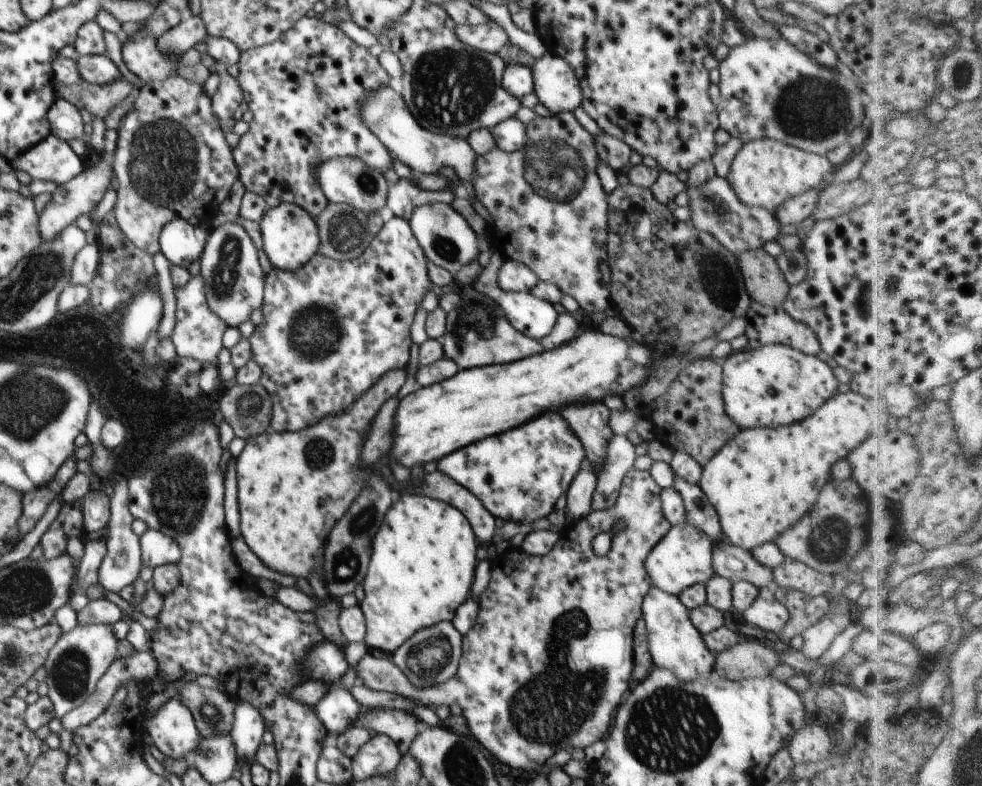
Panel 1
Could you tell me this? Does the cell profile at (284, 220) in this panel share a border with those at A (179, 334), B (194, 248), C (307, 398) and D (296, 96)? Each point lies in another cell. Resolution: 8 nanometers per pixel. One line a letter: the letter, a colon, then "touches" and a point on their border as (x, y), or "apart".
A: apart
B: apart
C: touches (295, 269)
D: touches (297, 205)

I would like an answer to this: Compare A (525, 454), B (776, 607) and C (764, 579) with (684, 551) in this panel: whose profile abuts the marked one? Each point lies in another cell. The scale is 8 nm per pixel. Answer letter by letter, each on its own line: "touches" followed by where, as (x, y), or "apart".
A: apart
B: apart
C: touches (712, 562)

